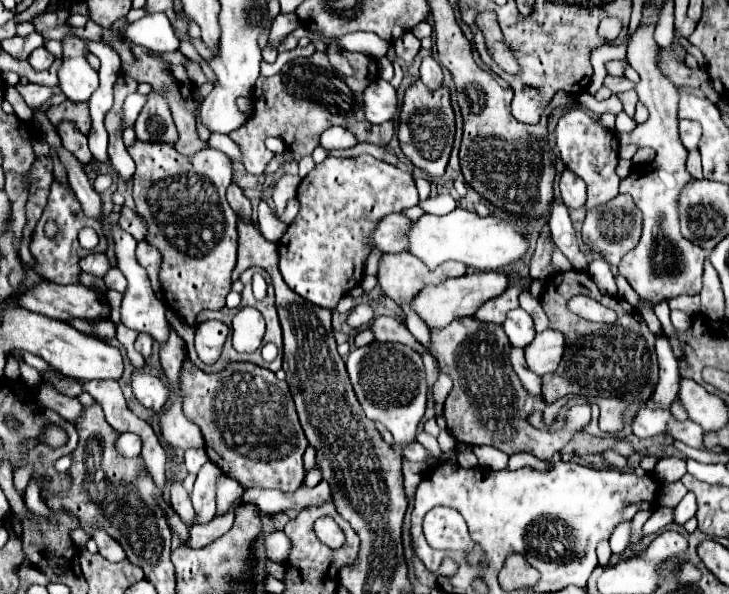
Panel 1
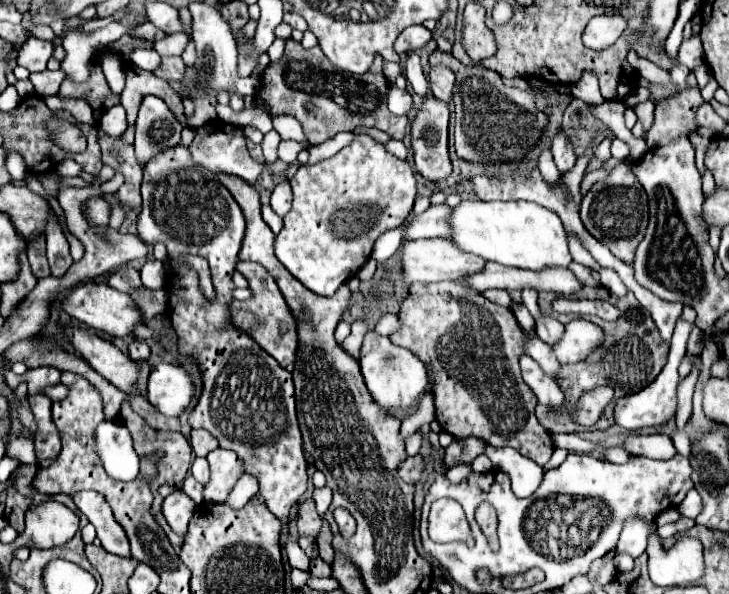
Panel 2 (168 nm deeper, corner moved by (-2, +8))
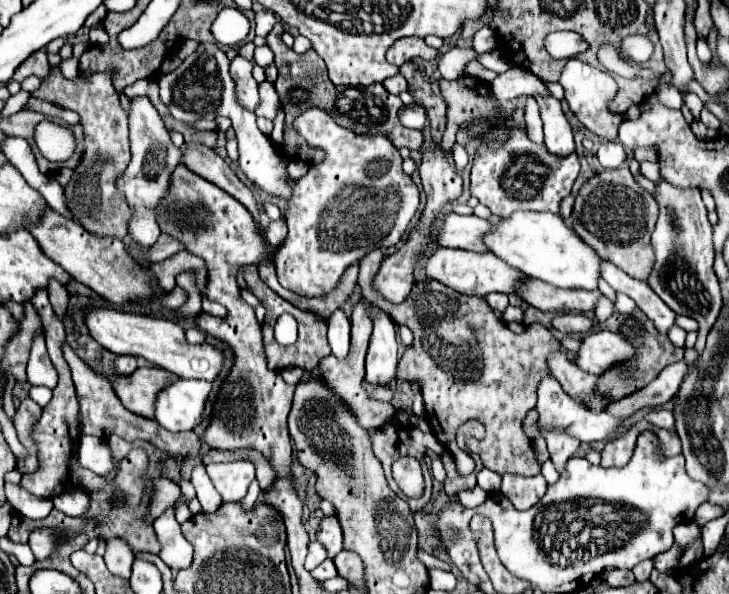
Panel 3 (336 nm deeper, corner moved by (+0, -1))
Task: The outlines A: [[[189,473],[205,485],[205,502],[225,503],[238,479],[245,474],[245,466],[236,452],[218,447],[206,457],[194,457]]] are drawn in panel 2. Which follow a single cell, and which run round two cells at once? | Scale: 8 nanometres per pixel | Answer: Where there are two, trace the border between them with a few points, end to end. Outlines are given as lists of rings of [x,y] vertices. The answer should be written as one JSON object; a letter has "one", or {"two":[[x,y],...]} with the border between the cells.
{"A":{"two":[[206,457],[210,473],[206,485]]}}

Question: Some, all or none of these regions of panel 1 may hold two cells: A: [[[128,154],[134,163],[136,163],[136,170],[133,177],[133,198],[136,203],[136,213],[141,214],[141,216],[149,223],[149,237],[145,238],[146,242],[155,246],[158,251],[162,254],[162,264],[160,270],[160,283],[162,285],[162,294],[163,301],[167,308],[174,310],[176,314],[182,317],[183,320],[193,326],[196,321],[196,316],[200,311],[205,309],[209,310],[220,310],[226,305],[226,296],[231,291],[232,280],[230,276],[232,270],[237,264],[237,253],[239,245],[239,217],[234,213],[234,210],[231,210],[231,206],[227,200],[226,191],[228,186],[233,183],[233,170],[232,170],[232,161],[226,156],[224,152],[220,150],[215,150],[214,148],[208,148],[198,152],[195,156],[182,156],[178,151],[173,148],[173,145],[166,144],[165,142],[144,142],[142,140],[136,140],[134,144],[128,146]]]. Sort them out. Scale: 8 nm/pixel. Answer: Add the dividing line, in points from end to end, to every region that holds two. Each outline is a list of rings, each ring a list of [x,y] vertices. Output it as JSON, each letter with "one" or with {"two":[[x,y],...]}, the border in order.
{"A":"one"}

